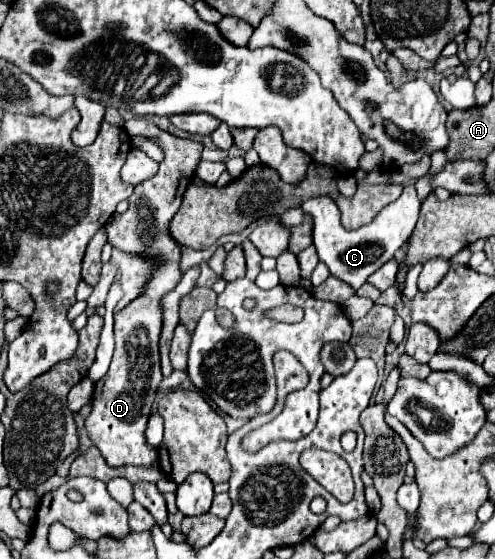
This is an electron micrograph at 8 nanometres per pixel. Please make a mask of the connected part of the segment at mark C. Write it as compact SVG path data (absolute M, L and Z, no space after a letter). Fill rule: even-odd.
M403 186L403 194L389 206L385 206L379 216L369 222L369 226L361 226L357 230L345 230L341 226L339 220L339 208L335 206L335 202L327 196L323 198L311 198L307 200L301 208L305 214L311 216L313 222L313 244L317 248L317 256L321 262L325 262L325 266L329 268L329 272L351 284L355 290L359 290L361 284L367 282L367 278L379 270L385 262L389 262L393 258L393 254L405 244L405 240L411 236L415 224L417 224L417 216L419 216L419 198L415 192L415 186Z

